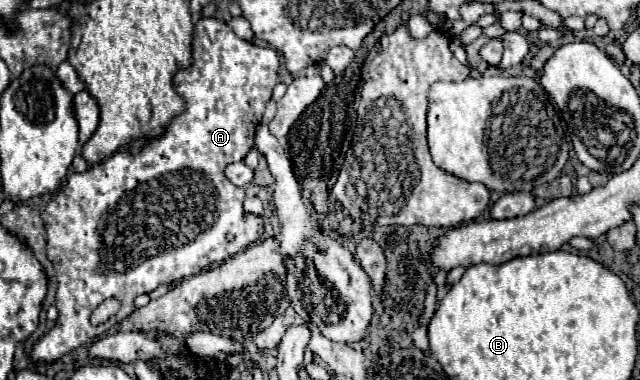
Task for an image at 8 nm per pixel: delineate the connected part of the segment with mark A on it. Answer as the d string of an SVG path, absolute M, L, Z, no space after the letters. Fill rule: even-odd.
M202 17L196 23L192 55L194 65L180 69L174 75L176 89L188 107L166 127L164 135L150 139L136 155L118 151L84 173L70 173L60 191L46 205L42 221L46 229L46 255L52 261L58 279L58 319L54 327L34 345L34 363L58 361L64 353L100 337L102 331L106 333L134 311L136 295L150 293L158 285L170 285L184 277L196 275L260 239L264 231L262 215L244 211L246 191L230 183L224 169L228 163L244 159L254 147L256 125L262 121L266 103L278 83L280 53L272 47L258 47L236 37L236 33L220 19ZM228 231L234 231L234 241L226 239ZM110 297L120 301L118 315L98 327L90 325L90 313Z

